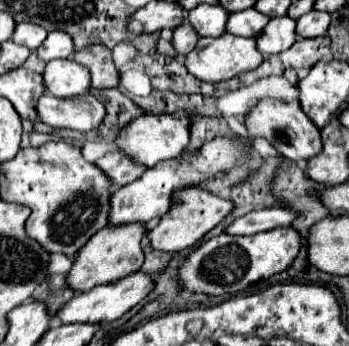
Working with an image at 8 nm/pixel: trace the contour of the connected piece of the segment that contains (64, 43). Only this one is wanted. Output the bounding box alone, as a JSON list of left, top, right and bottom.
[37,30,75,62]

